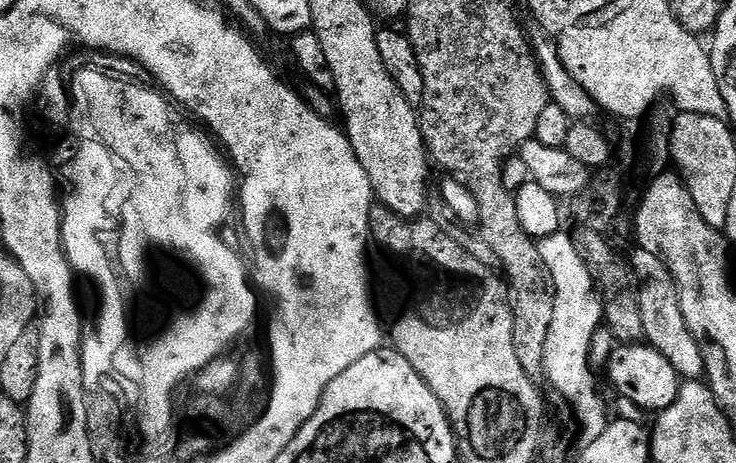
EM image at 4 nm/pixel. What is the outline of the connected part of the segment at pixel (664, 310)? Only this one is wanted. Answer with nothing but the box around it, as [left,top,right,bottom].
[636,266,704,380]

